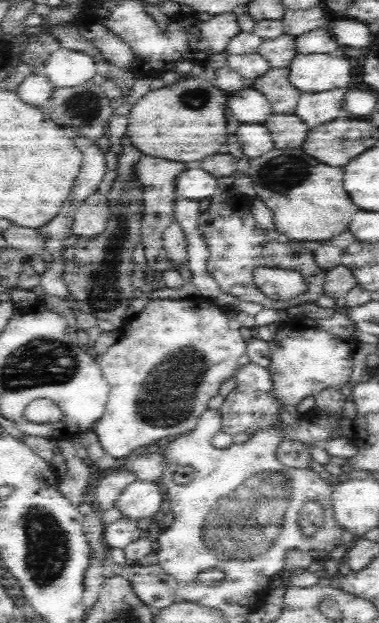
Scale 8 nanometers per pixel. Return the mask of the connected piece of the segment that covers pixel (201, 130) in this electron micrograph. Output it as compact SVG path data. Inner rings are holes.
M199 77L151 89L132 105L127 115L127 138L144 156L163 157L181 163L203 161L209 155L227 153L225 103L226 93L212 81Z

